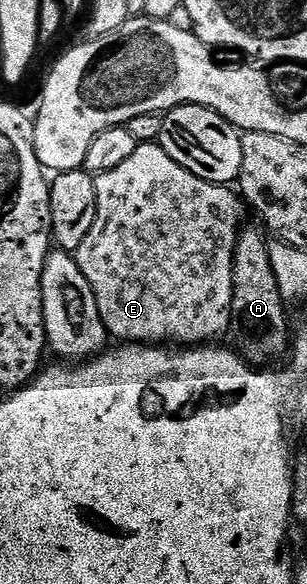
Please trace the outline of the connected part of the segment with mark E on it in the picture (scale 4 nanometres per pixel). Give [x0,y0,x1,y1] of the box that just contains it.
[76,143,243,346]

